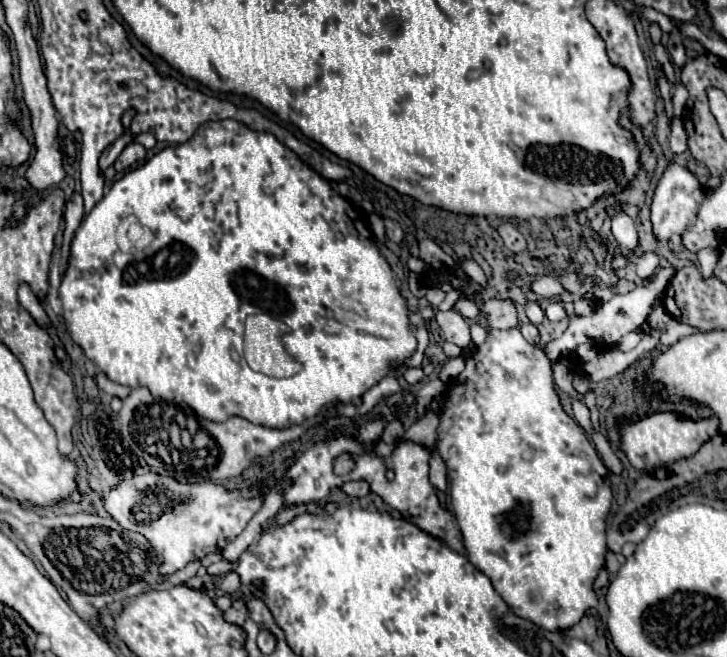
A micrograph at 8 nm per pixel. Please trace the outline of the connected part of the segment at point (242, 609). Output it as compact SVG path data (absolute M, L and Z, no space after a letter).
M234 600L232 606L230 606L230 610L226 612L226 620L232 622L232 624L242 626L242 624L246 622L248 614L250 614L250 612L248 612L248 608L246 608L246 602L244 602L244 600Z

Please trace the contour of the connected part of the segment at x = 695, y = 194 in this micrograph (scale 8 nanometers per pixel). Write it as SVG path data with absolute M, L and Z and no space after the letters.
M678 164L668 166L664 176L660 178L660 184L652 200L652 232L656 240L668 242L674 234L682 236L688 228L692 228L698 208L702 206L702 200L704 200L704 190L698 178L684 166L678 166Z

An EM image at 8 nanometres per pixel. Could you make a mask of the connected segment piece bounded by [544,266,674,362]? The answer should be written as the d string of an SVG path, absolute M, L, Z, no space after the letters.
M672 266L658 270L658 274L654 276L654 280L646 282L644 286L634 288L632 292L616 294L612 300L604 302L604 304L602 304L592 316L588 316L588 318L582 318L582 316L576 316L575 314L568 315L561 302L551 301L545 311L546 316L550 317L548 319L557 321L566 317L569 320L570 326L568 326L568 330L566 330L560 338L550 340L550 342L544 344L544 354L548 356L550 362L558 362L560 358L570 356L572 350L574 350L576 346L580 346L580 344L592 344L592 346L598 346L598 344L608 344L608 346L612 346L612 344L616 344L622 336L626 336L628 332L636 330L636 328L646 320L646 316L648 316L648 312L650 312L650 308L652 308L654 298L664 292L664 288L666 288L668 280L672 278L672 274L674 274L674 268L672 268Z

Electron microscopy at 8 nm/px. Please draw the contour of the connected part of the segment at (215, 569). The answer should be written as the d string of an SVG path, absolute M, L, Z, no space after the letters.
M220 560L220 562L212 564L212 566L208 566L208 574L210 576L226 576L230 570L236 570L236 566L238 566L238 560L234 560L234 562Z

